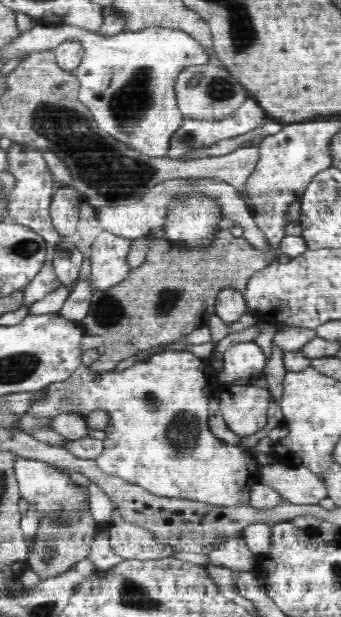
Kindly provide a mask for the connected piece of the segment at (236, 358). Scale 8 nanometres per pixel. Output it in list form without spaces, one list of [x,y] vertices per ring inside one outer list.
[[[248,341],[230,347],[223,354],[223,363],[224,368],[215,372],[223,387],[227,387],[262,373],[268,361],[262,348],[257,343]]]

